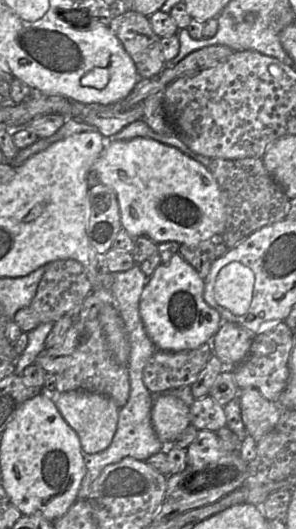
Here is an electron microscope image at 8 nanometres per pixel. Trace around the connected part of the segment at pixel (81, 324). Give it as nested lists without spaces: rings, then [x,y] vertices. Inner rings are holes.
[[[98,319],[75,320],[63,341],[55,347],[43,350],[36,357],[34,364],[55,377],[56,394],[75,390],[98,393],[111,398],[119,408],[122,408],[128,400],[130,385],[127,364],[120,363],[109,350]]]

